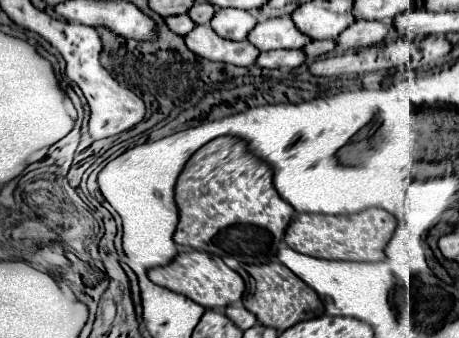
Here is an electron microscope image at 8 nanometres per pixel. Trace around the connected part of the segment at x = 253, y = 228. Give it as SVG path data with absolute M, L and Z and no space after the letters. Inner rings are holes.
M239 137L213 139L187 161L175 185L175 203L179 207L179 225L173 237L177 245L207 251L221 259L235 257L241 263L277 261L277 247L295 215L295 209L283 201L273 187L273 169L263 159L255 157Z

